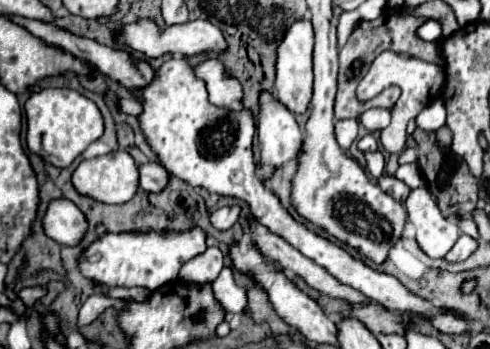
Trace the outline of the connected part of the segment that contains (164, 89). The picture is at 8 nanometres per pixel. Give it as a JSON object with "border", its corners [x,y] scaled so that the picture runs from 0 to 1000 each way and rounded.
{"border":[[[347,169],[331,181],[314,226],[269,261],[282,295],[290,301],[290,324],[282,330],[286,375],[298,393],[298,410],[318,438],[322,467],[355,507],[371,513],[392,536],[416,536],[429,553],[461,559],[494,570],[510,587],[514,616],[535,639],[551,668],[576,679],[596,708],[604,708],[616,731],[661,765],[678,794],[694,811],[714,817],[718,828],[747,845],[755,862],[784,874],[788,885],[812,885],[816,897],[845,897],[845,908],[873,908],[890,943],[902,954],[967,954],[967,920],[935,914],[910,885],[882,880],[878,862],[849,851],[837,840],[808,794],[763,777],[739,748],[722,742],[710,719],[682,702],[678,691],[645,673],[608,639],[588,599],[576,593],[571,570],[539,536],[522,507],[522,461],[514,444],[514,398],[522,381],[522,341],[510,312],[469,318],[461,307],[441,307],[424,289],[420,238],[400,221],[396,192],[380,169]]]}

